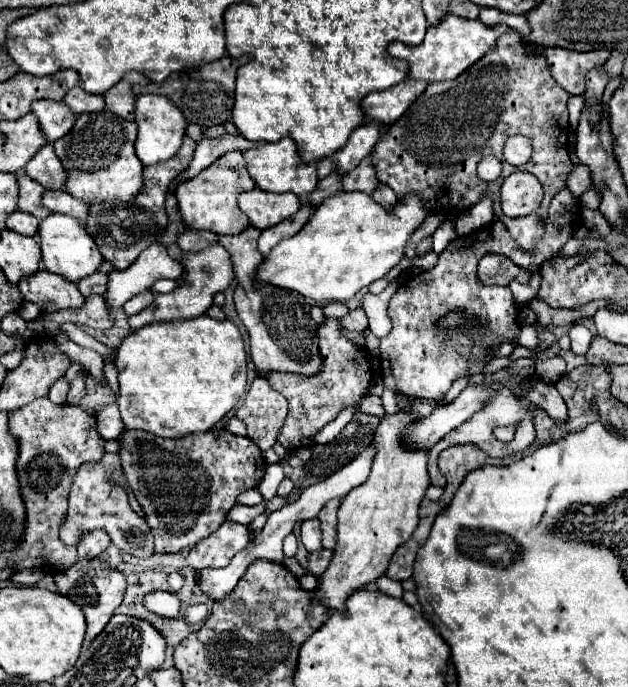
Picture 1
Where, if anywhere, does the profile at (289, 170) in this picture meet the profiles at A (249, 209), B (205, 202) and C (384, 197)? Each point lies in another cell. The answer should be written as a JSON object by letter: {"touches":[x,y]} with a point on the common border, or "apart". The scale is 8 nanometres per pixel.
{"A":{"touches":[280,192]},"B":{"touches":[246,164]},"C":"apart"}

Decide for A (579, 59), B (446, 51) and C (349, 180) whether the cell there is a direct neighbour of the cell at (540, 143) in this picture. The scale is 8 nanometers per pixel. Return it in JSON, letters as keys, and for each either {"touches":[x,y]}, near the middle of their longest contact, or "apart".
{"A":{"touches":[551,74]},"B":{"touches":[470,65]},"C":{"touches":[374,168]}}

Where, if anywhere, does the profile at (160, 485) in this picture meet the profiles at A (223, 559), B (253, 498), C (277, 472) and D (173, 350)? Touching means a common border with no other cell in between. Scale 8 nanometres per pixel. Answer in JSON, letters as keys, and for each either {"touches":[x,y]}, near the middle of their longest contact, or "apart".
{"A":{"touches":[207,536]},"B":{"touches":[244,491]},"C":{"touches":[262,475]},"D":{"touches":[166,437]}}

